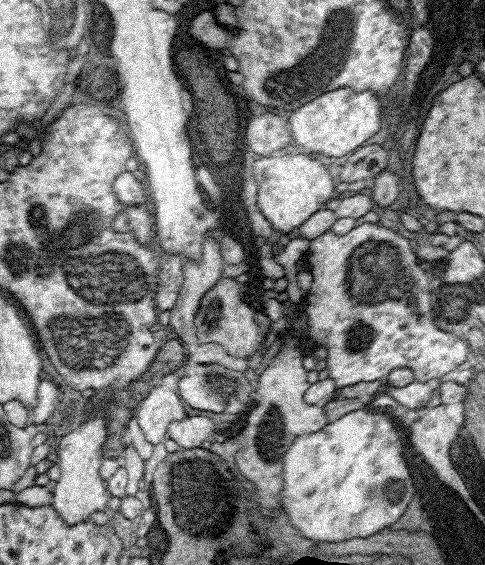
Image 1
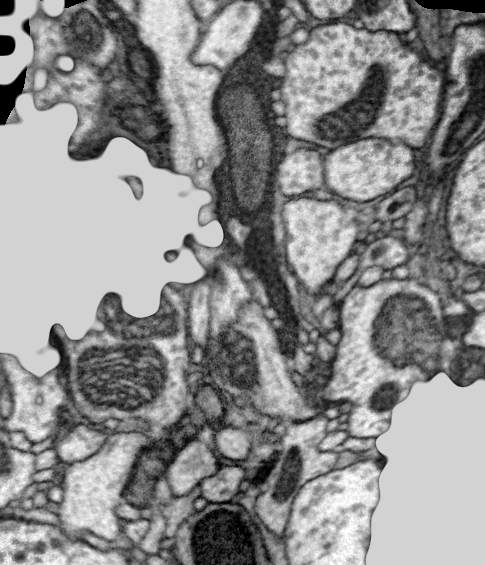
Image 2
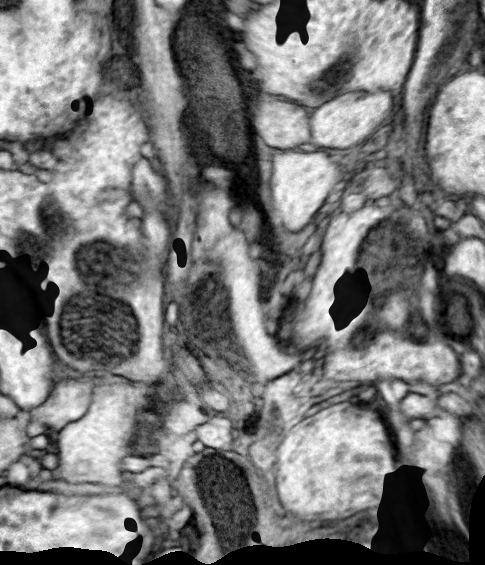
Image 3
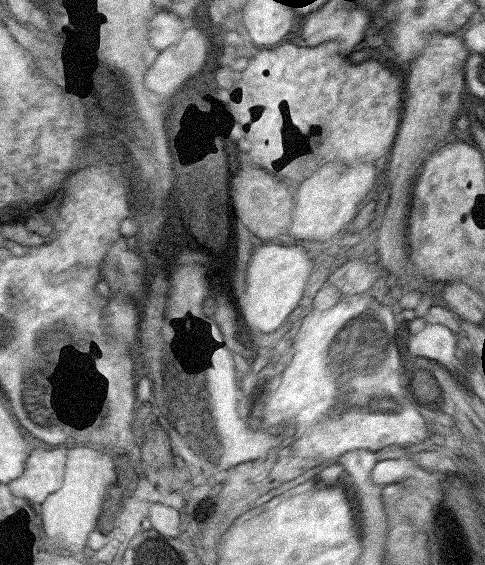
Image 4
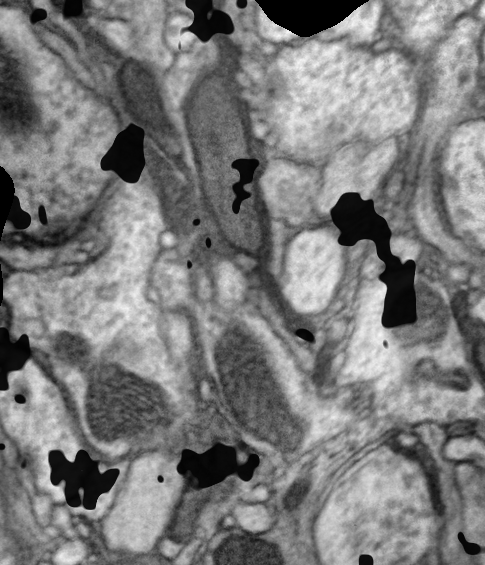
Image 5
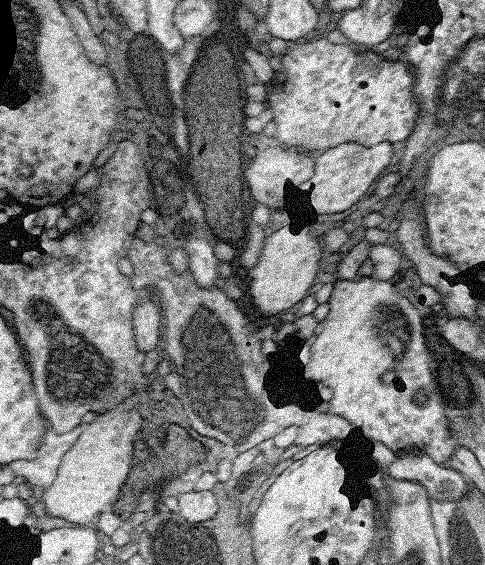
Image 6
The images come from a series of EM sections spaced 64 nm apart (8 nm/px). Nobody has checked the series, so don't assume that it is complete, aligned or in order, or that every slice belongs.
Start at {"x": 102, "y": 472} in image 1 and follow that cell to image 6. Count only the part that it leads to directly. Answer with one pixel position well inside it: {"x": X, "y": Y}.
{"x": 109, "y": 522}

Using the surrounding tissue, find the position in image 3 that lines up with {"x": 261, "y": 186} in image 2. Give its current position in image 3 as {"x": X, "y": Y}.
{"x": 240, "y": 134}

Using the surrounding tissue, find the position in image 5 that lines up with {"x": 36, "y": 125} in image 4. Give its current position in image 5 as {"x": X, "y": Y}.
{"x": 70, "y": 134}

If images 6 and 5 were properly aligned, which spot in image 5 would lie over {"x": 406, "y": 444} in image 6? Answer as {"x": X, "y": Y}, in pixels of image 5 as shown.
{"x": 454, "y": 427}

